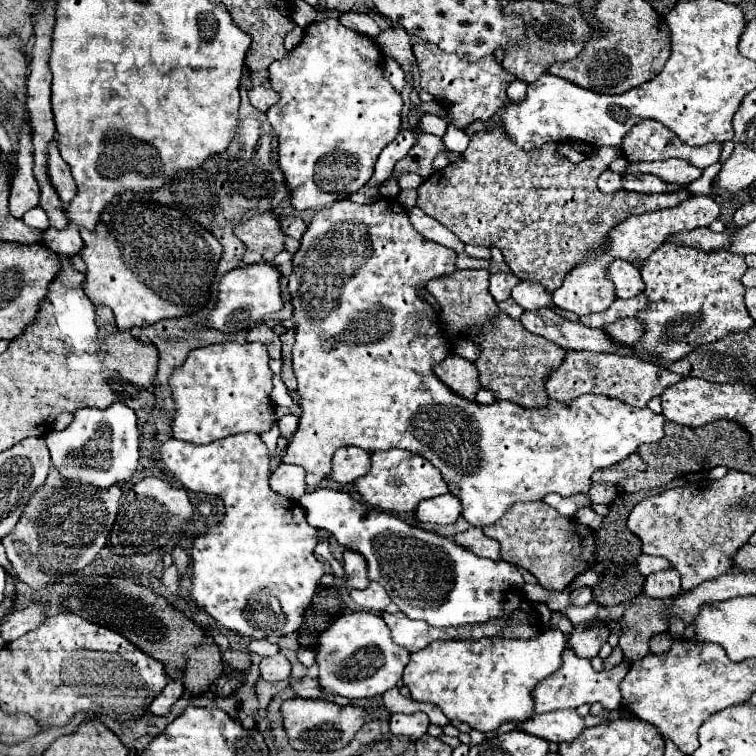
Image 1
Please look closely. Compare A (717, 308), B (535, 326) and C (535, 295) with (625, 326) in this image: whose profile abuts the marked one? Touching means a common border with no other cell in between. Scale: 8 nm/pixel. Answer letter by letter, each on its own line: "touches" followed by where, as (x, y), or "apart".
A: touches (643, 330)
B: touches (616, 339)
C: apart

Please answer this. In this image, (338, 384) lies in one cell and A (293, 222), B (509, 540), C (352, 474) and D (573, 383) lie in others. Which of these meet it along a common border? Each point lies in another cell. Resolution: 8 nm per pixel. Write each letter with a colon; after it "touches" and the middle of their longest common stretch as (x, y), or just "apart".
A: touches (304, 232)
B: touches (508, 510)
C: touches (343, 447)
D: touches (602, 395)

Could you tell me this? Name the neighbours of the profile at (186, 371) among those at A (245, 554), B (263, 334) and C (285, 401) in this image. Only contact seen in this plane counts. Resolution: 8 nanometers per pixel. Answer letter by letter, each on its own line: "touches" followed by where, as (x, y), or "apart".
A: touches (215, 439)
B: touches (262, 343)
C: touches (271, 391)

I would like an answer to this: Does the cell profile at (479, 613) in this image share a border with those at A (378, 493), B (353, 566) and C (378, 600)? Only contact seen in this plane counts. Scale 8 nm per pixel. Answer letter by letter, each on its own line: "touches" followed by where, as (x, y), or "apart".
A: touches (383, 510)
B: touches (366, 561)
C: touches (384, 588)

